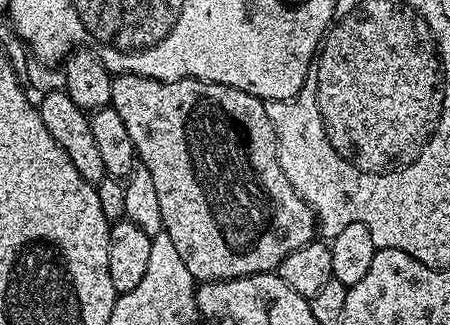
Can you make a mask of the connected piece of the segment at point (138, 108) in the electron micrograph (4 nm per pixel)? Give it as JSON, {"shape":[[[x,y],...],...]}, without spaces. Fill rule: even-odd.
{"shape":[[[118,74],[112,79],[112,109],[118,112],[126,129],[130,132],[139,165],[150,172],[154,180],[154,189],[158,191],[158,205],[162,207],[163,233],[170,236],[174,248],[182,255],[186,268],[194,275],[197,283],[225,282],[228,278],[241,278],[251,274],[266,274],[275,271],[294,252],[294,248],[302,248],[302,244],[313,241],[318,234],[318,223],[312,209],[300,199],[298,192],[286,180],[286,172],[282,172],[280,150],[276,147],[276,130],[270,124],[270,116],[266,116],[266,108],[261,99],[250,96],[238,88],[223,86],[217,82],[203,82],[197,78],[183,78],[173,82],[159,82],[153,78],[143,78],[137,74]]]}

